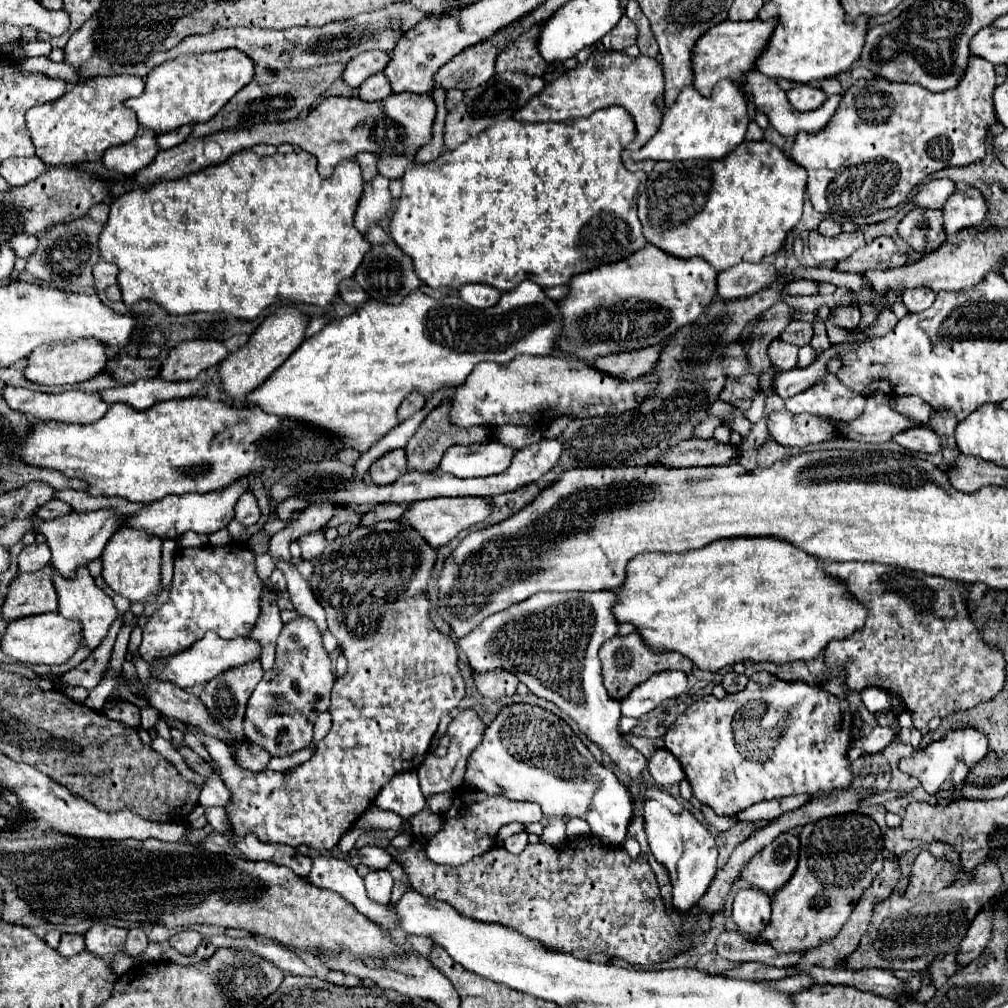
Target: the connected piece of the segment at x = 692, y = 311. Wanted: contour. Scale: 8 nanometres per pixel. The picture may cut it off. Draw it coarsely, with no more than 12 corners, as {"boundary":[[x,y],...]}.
{"boundary":[[640,252],[576,276],[558,354],[660,344],[712,302],[702,258]]}

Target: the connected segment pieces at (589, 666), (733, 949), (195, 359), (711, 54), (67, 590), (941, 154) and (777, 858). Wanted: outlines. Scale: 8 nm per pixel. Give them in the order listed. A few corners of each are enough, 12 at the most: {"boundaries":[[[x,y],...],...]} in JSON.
{"boundaries":[[[540,592],[460,638],[554,702],[632,778],[598,650],[614,592]],[[724,930],[716,954],[730,962],[784,966],[798,954],[778,954],[770,944],[750,944],[742,934]],[[222,342],[176,344],[160,366],[164,380],[192,380],[228,356]],[[778,18],[712,26],[692,48],[694,90],[740,82]],[[88,566],[72,580],[56,568],[58,612],[82,622],[94,650],[118,616]],[[994,66],[952,92],[856,80],[798,132],[816,212],[902,204],[986,156]],[[784,832],[742,878],[774,894],[796,870],[800,842]]]}

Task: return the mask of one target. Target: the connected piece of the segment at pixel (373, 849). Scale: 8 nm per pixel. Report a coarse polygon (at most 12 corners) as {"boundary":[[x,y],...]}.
{"boundary":[[380,846],[358,850],[360,860],[372,870],[386,870],[394,860]]}

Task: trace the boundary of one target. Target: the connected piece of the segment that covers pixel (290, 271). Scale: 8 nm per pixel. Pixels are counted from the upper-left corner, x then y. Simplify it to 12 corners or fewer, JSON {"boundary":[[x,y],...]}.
{"boundary":[[252,150],[110,204],[126,306],[330,306],[356,160]]}

